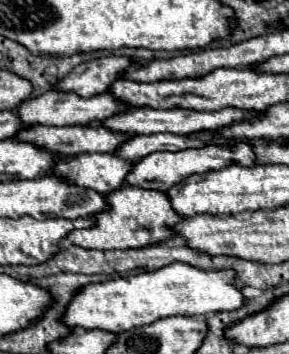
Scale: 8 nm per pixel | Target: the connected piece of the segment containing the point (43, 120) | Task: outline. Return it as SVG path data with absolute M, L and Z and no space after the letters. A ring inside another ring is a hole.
M47 91L39 97L25 99L25 103L21 103L21 107L17 107L17 115L21 115L21 119L25 119L25 123L33 123L33 125L87 125L93 121L101 121L105 117L111 117L111 115L125 111L125 109L127 109L127 105L119 103L109 93L83 99L75 93Z

